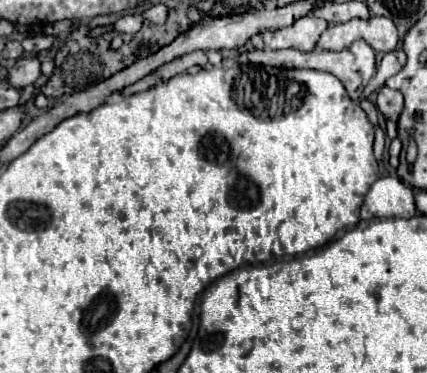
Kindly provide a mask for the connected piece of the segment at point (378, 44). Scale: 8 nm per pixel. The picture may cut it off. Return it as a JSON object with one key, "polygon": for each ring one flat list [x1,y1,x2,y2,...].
{"polygon":[[372,16,370,20,354,18,344,24,332,24,322,32,318,40,318,48,322,50,344,50,356,40,368,42,376,52,392,52,398,46,398,30,396,24,388,18]]}

